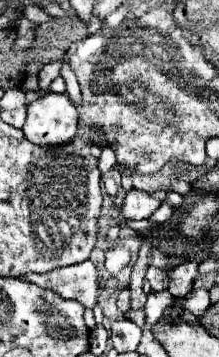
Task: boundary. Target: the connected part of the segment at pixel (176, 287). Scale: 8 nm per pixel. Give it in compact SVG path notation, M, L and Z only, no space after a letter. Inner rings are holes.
M184 262L172 270L168 270L170 276L170 294L172 296L186 296L192 290L192 282L198 272L198 262Z

